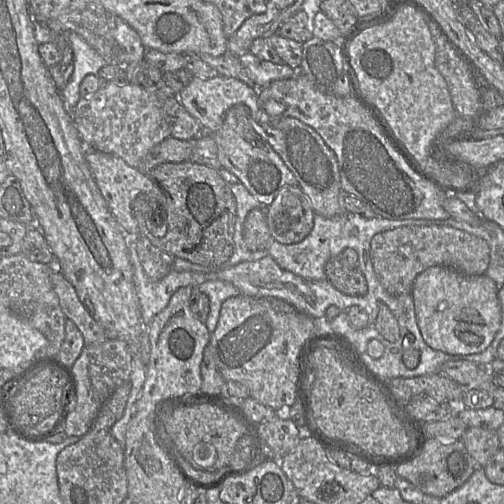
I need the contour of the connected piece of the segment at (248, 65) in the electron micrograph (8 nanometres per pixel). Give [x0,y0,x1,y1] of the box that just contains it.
[238,52,298,88]

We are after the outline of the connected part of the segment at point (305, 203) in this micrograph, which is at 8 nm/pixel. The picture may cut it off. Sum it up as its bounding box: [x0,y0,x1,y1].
[265,185,315,245]

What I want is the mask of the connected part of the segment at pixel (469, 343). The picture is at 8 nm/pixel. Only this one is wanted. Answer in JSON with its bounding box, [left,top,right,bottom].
[412,265,501,355]

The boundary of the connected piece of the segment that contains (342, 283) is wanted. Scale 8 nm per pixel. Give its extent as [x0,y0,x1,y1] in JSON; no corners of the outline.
[325,256,368,296]

